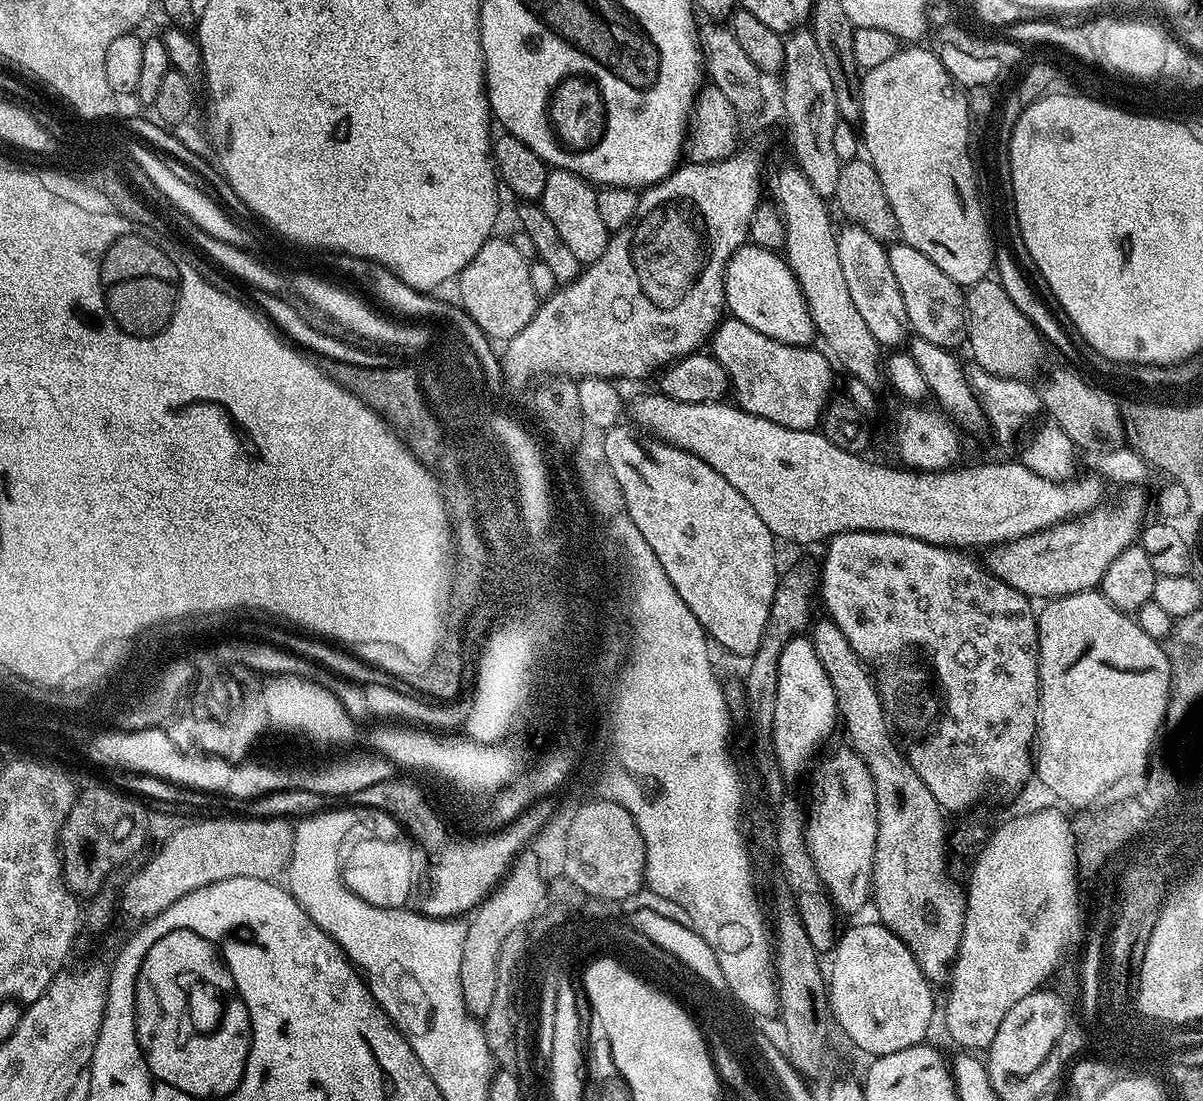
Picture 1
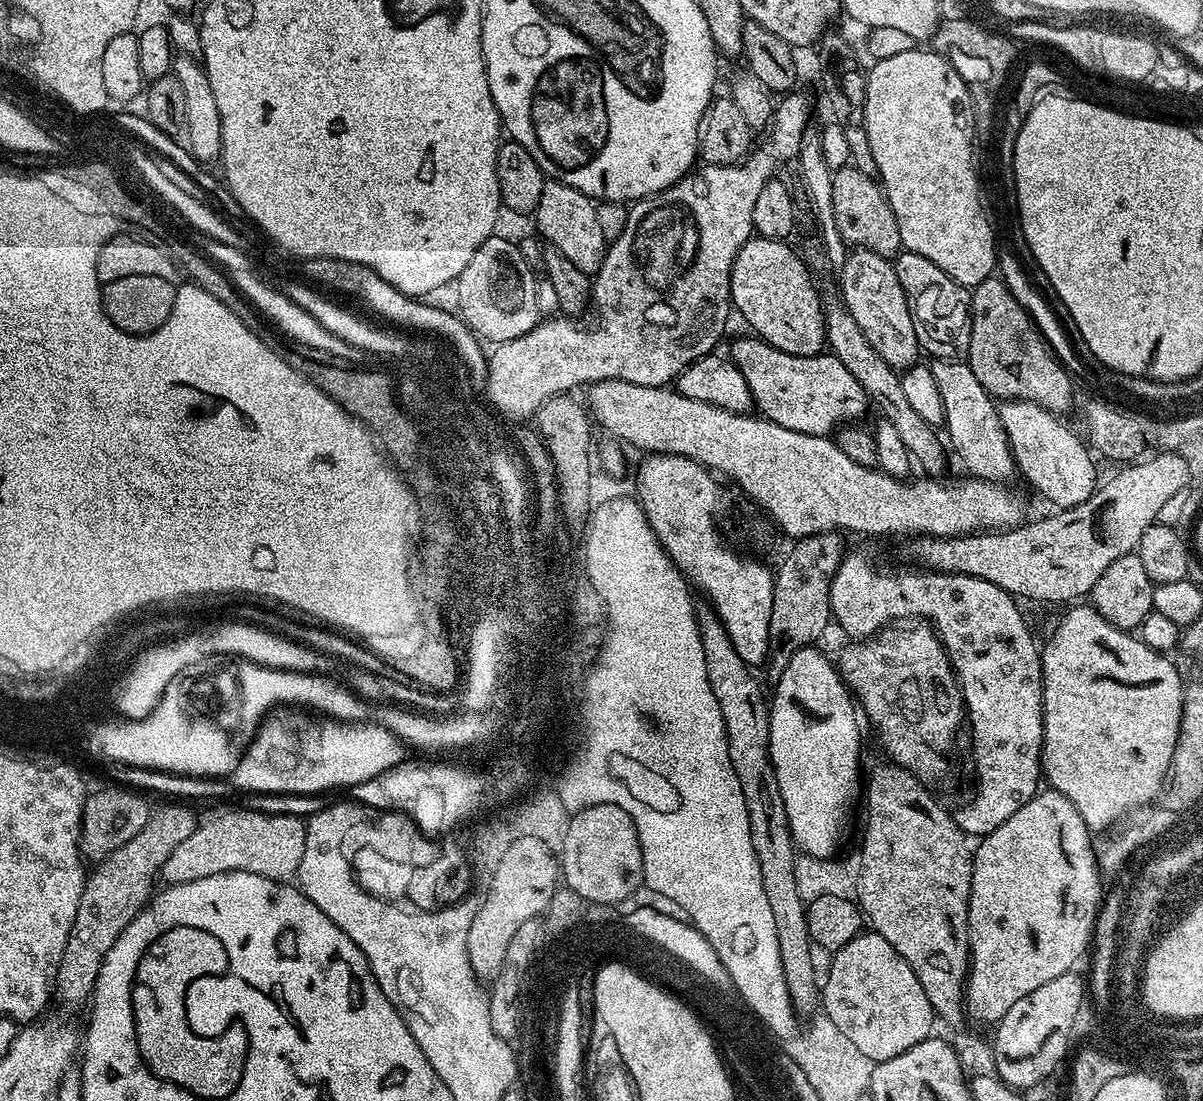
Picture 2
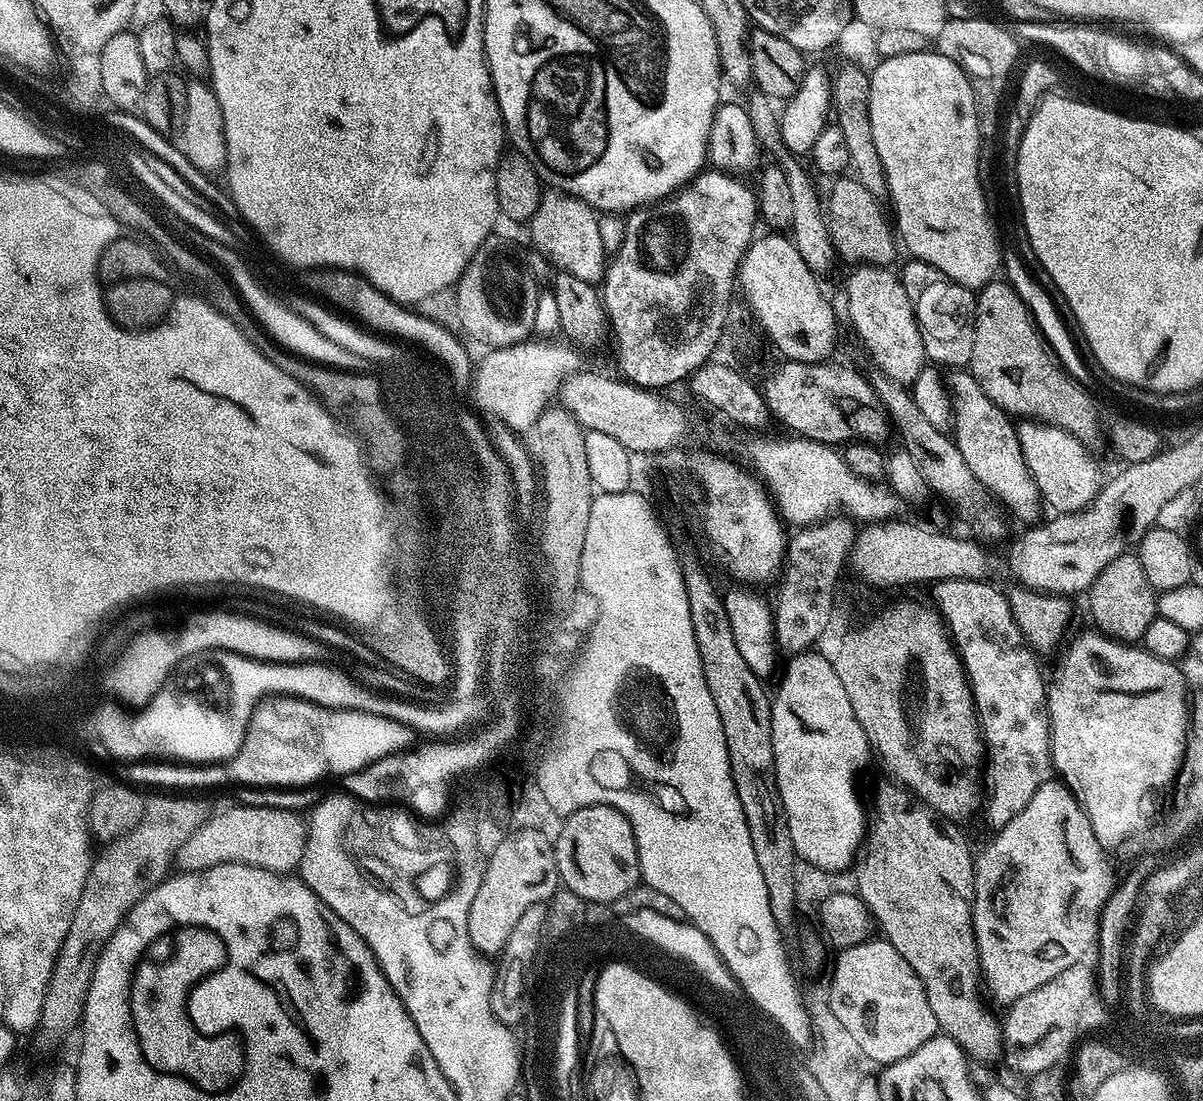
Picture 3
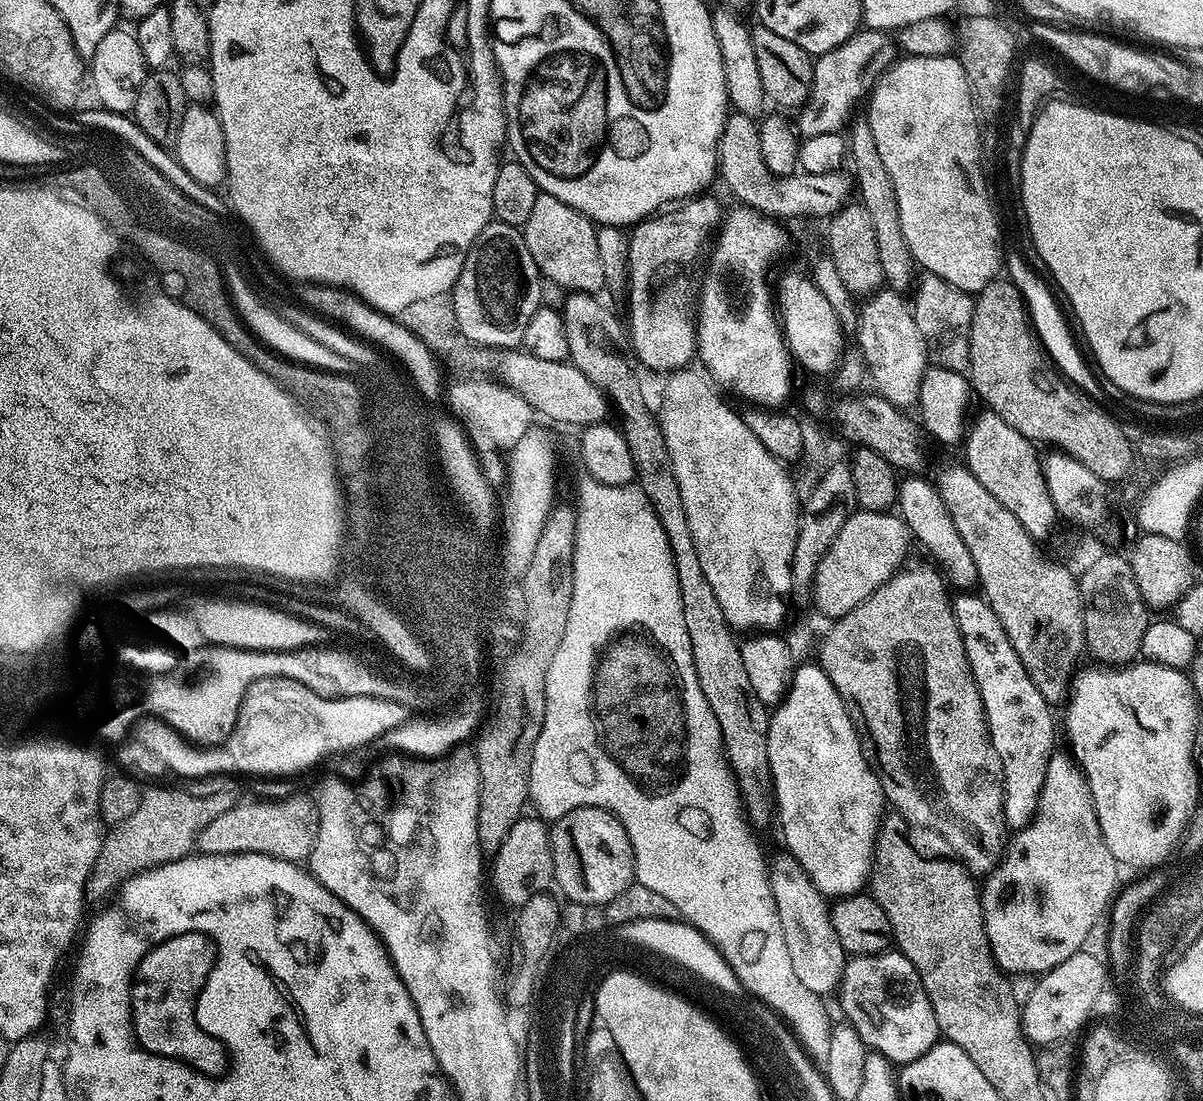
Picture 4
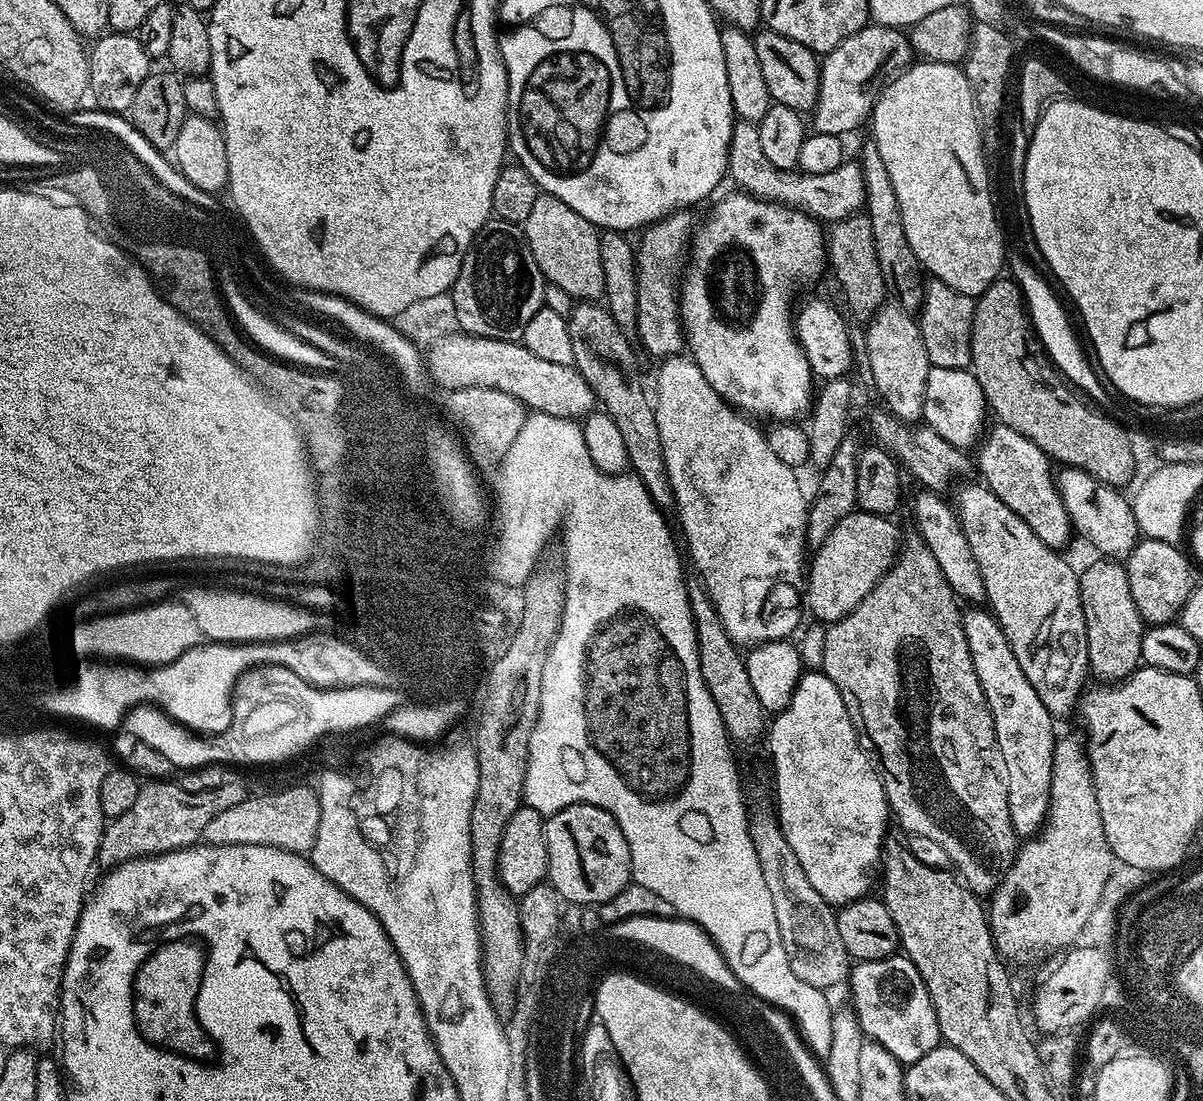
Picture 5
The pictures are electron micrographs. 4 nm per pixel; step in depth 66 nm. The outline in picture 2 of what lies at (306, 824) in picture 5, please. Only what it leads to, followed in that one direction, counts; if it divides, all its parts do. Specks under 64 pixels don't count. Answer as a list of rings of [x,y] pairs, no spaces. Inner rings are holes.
[[[224,812],[208,821],[197,823],[194,834],[186,838],[166,858],[160,867],[165,885],[185,884],[210,874],[223,872],[249,872],[262,874],[277,882],[295,877],[300,870],[302,853],[306,850],[306,824],[296,816],[284,812]]]

